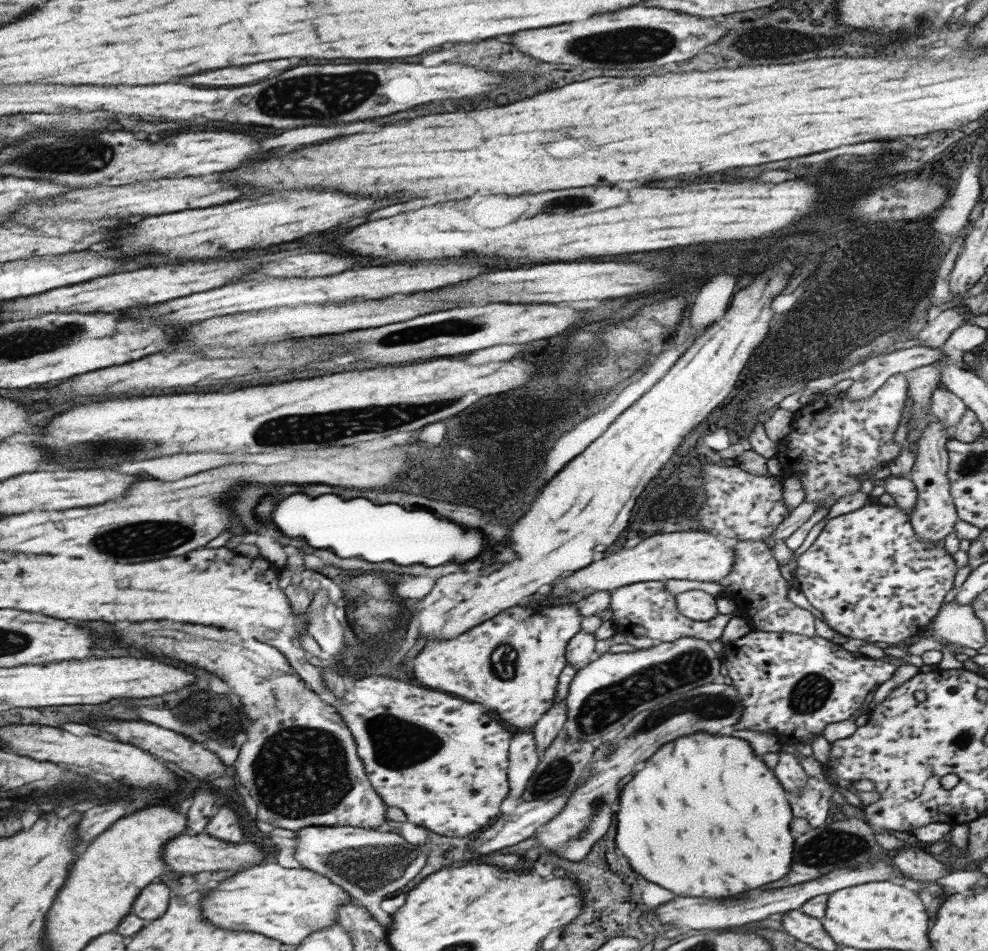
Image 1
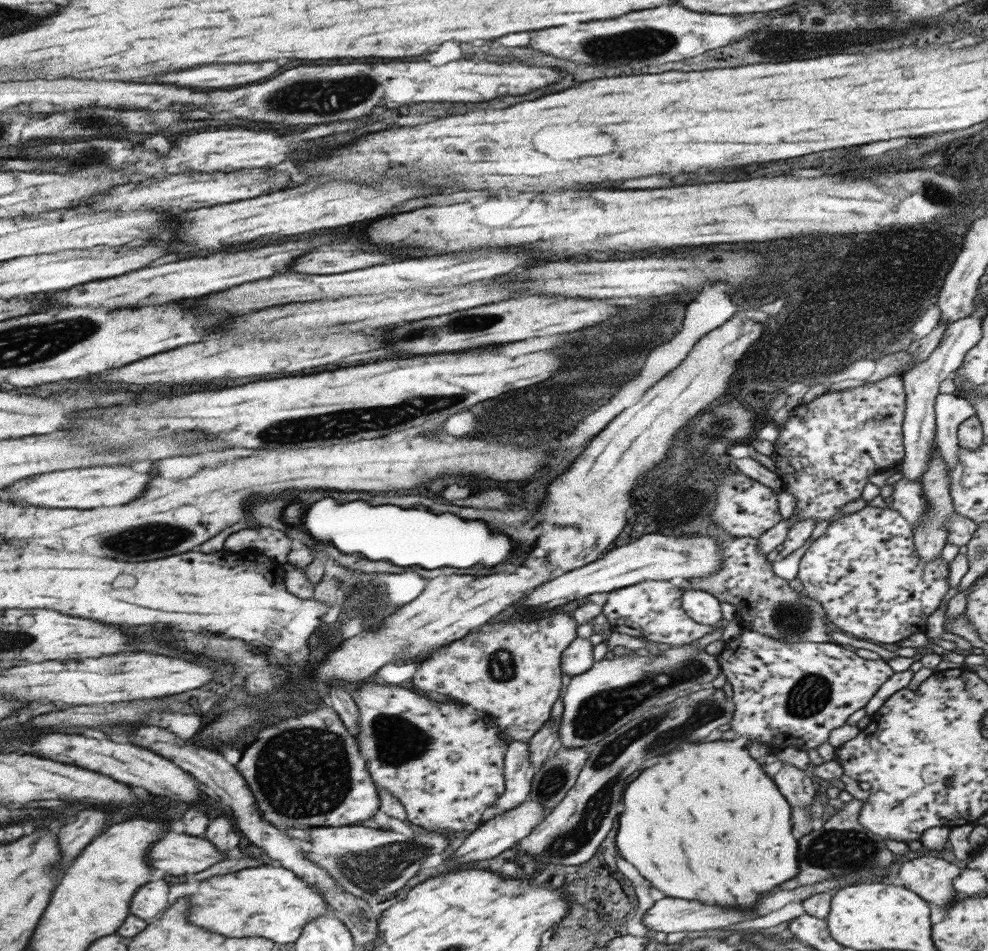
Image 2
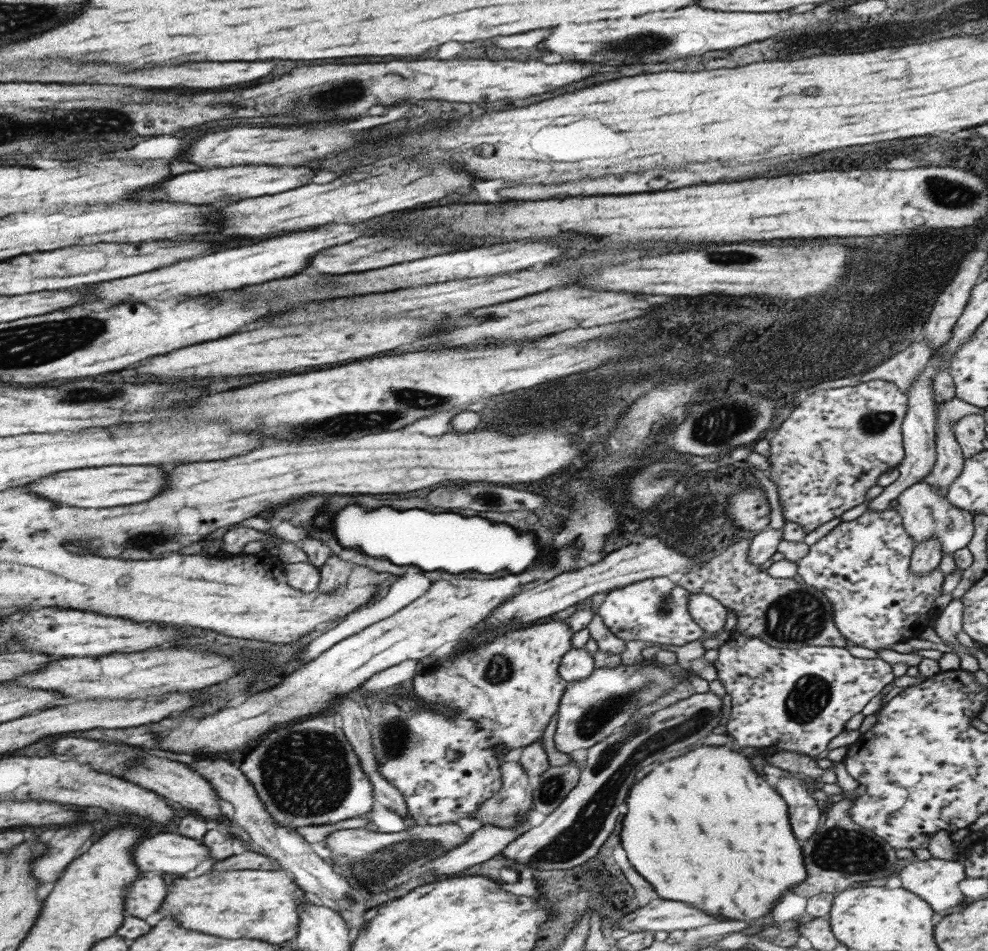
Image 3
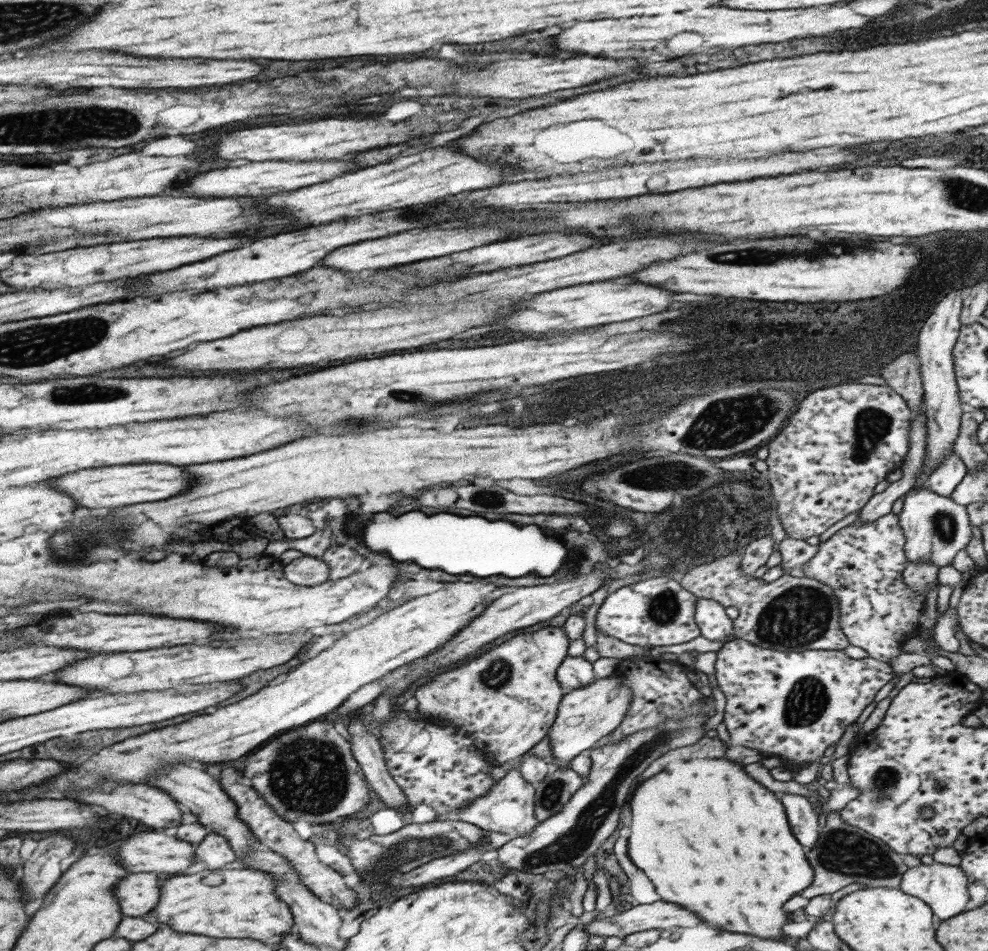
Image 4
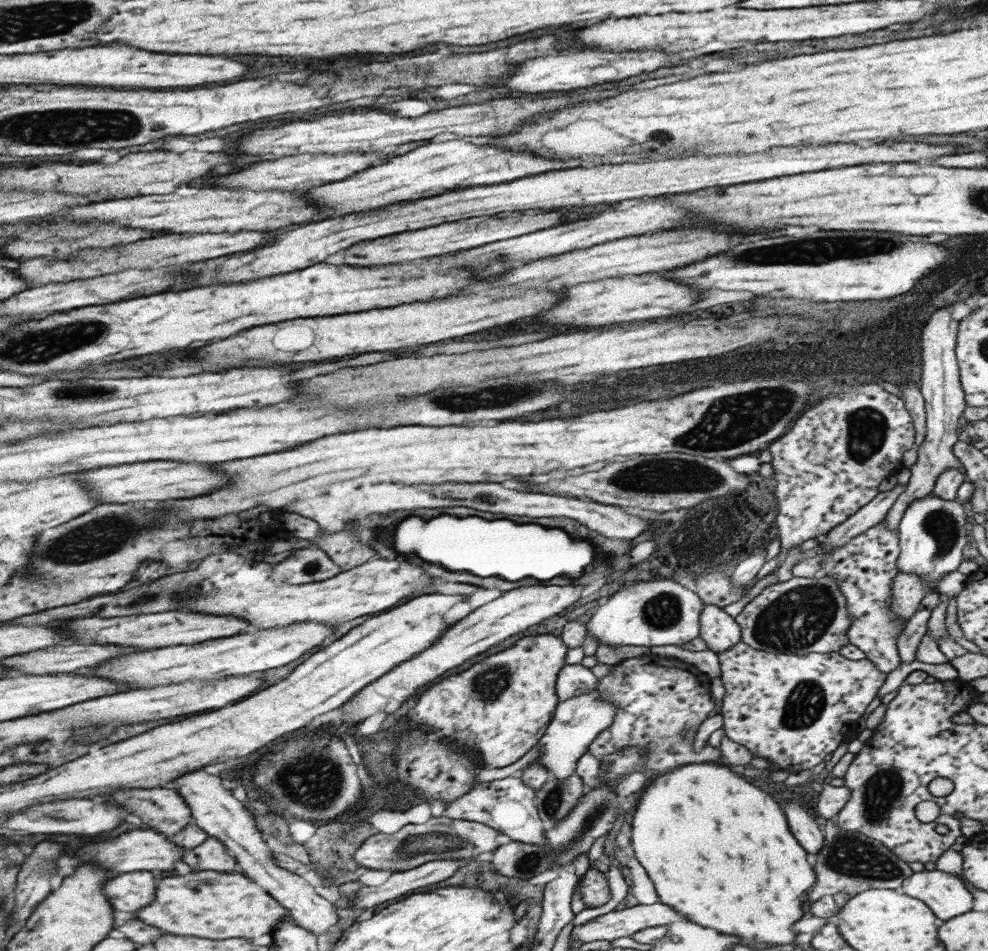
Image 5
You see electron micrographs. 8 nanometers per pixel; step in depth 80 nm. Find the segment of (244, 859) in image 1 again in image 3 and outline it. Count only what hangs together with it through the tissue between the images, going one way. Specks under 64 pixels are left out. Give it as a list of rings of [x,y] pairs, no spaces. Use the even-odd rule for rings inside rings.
[[[177,833],[157,834],[141,840],[133,850],[133,860],[141,872],[163,870],[165,874],[185,874],[201,860],[209,858],[209,849],[199,840],[191,840]]]

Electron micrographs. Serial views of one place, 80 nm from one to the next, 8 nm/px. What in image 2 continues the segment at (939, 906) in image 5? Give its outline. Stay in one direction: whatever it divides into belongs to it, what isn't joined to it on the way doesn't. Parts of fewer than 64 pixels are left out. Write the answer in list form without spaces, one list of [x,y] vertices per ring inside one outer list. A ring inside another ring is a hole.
[[[921,855],[901,862],[896,876],[903,887],[919,894],[923,900],[943,906],[945,900],[947,904],[953,900],[951,881],[960,872],[956,865],[943,859]]]

